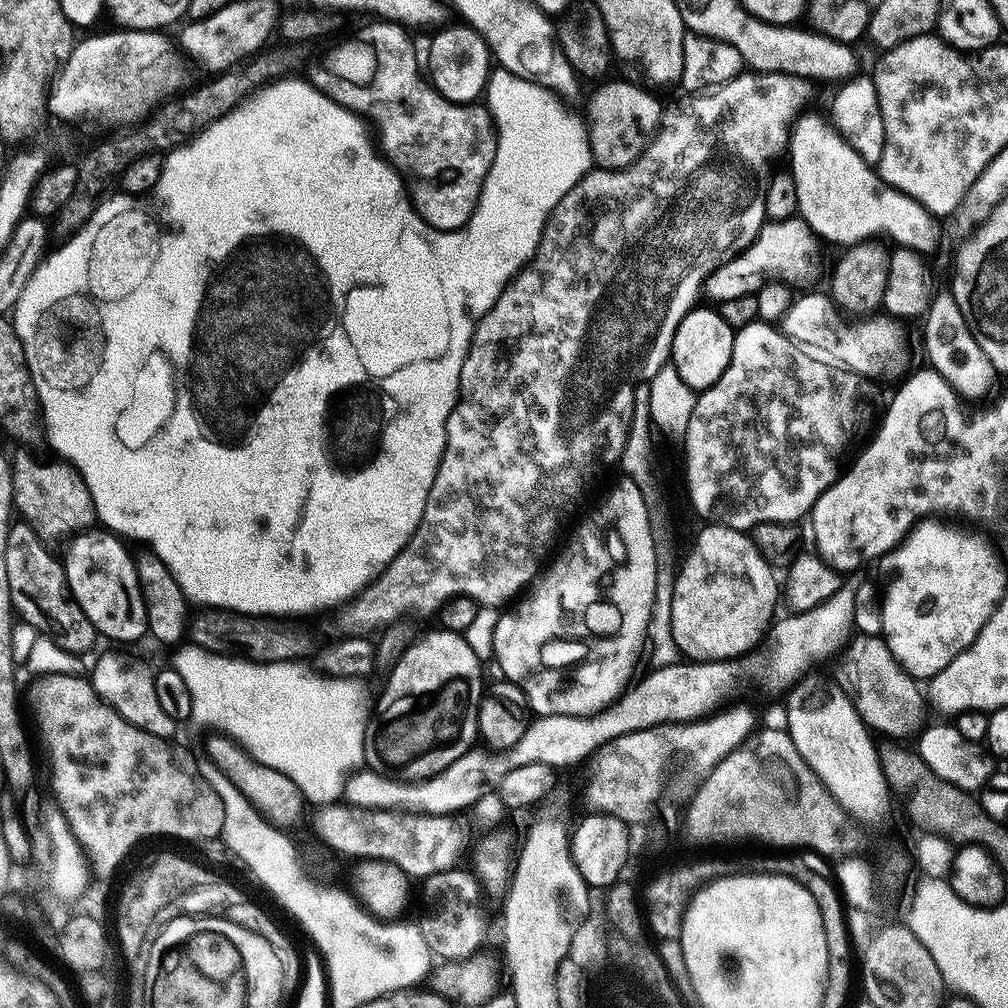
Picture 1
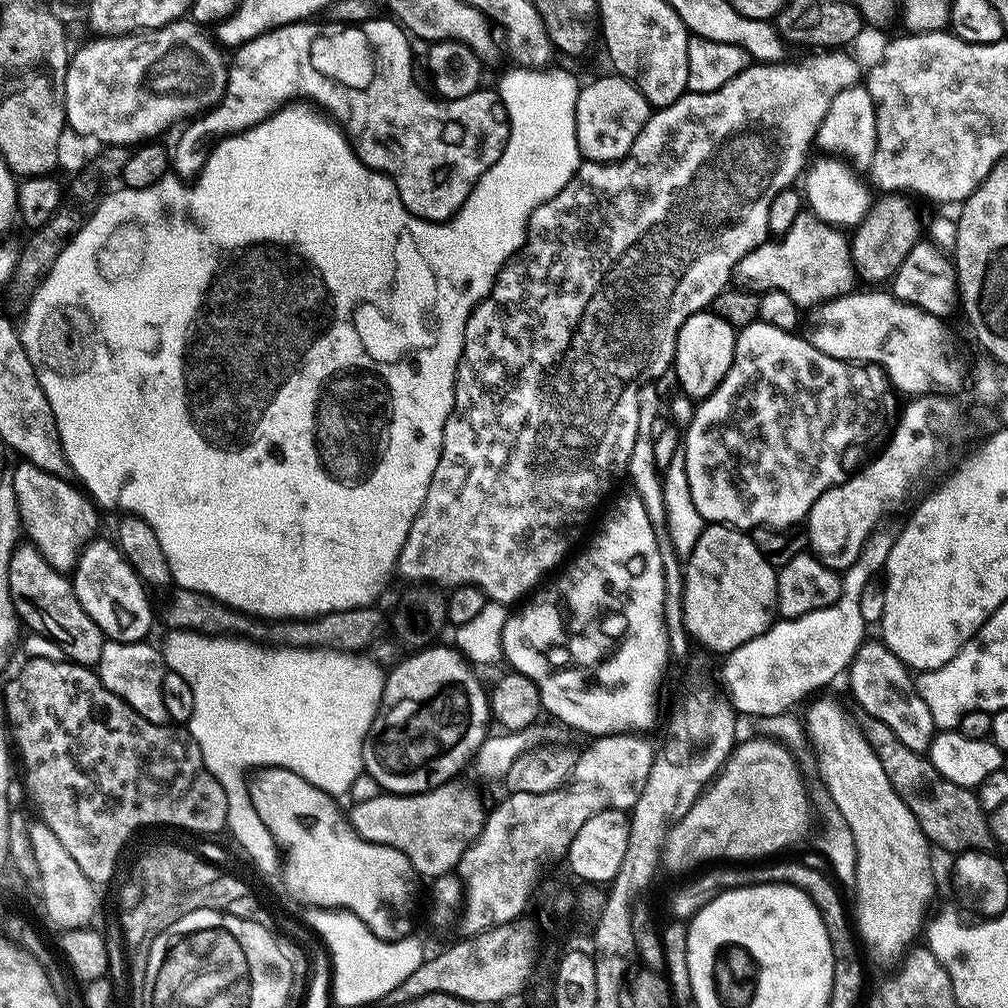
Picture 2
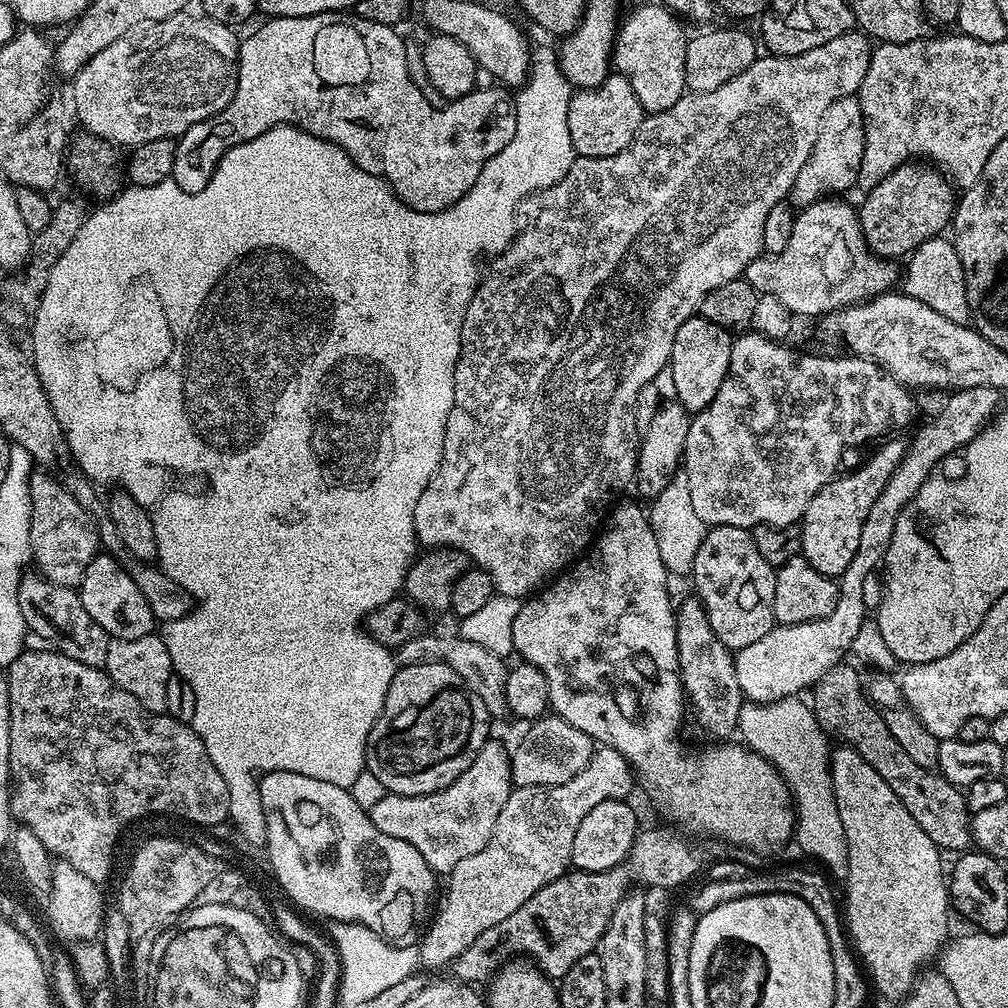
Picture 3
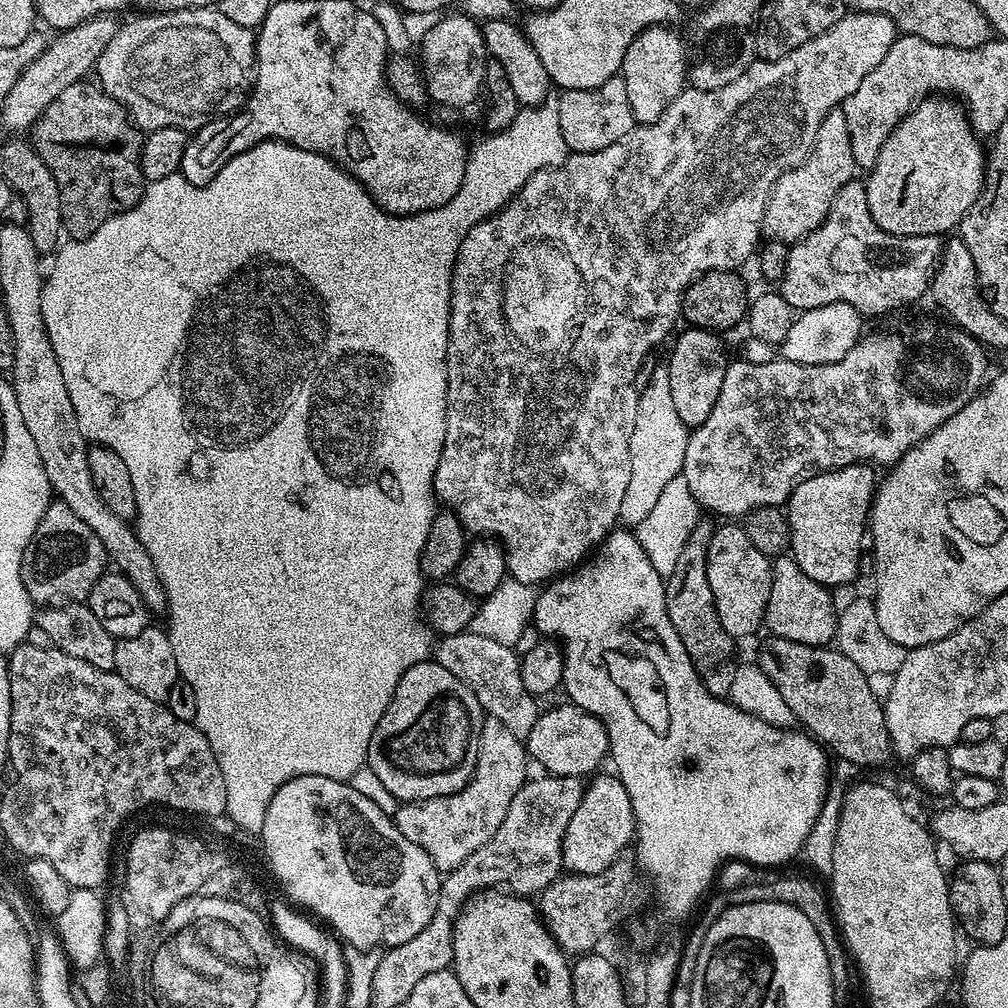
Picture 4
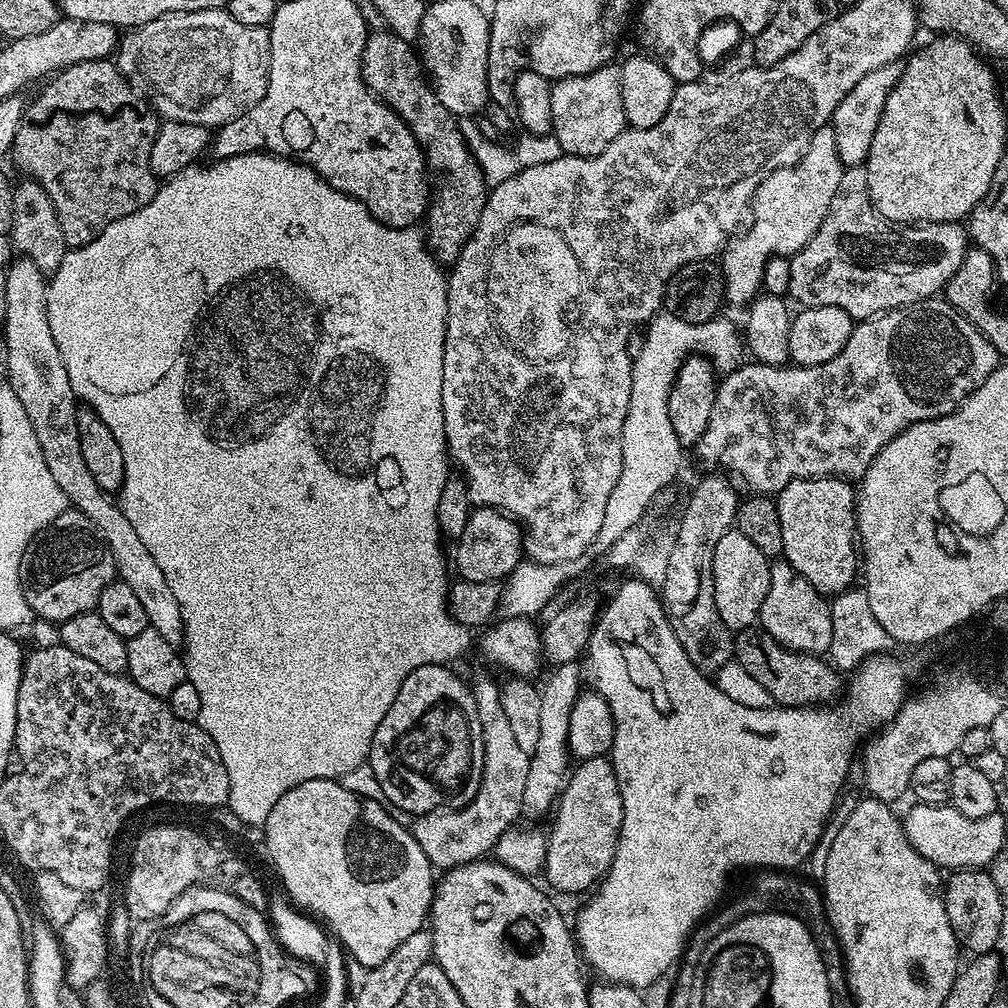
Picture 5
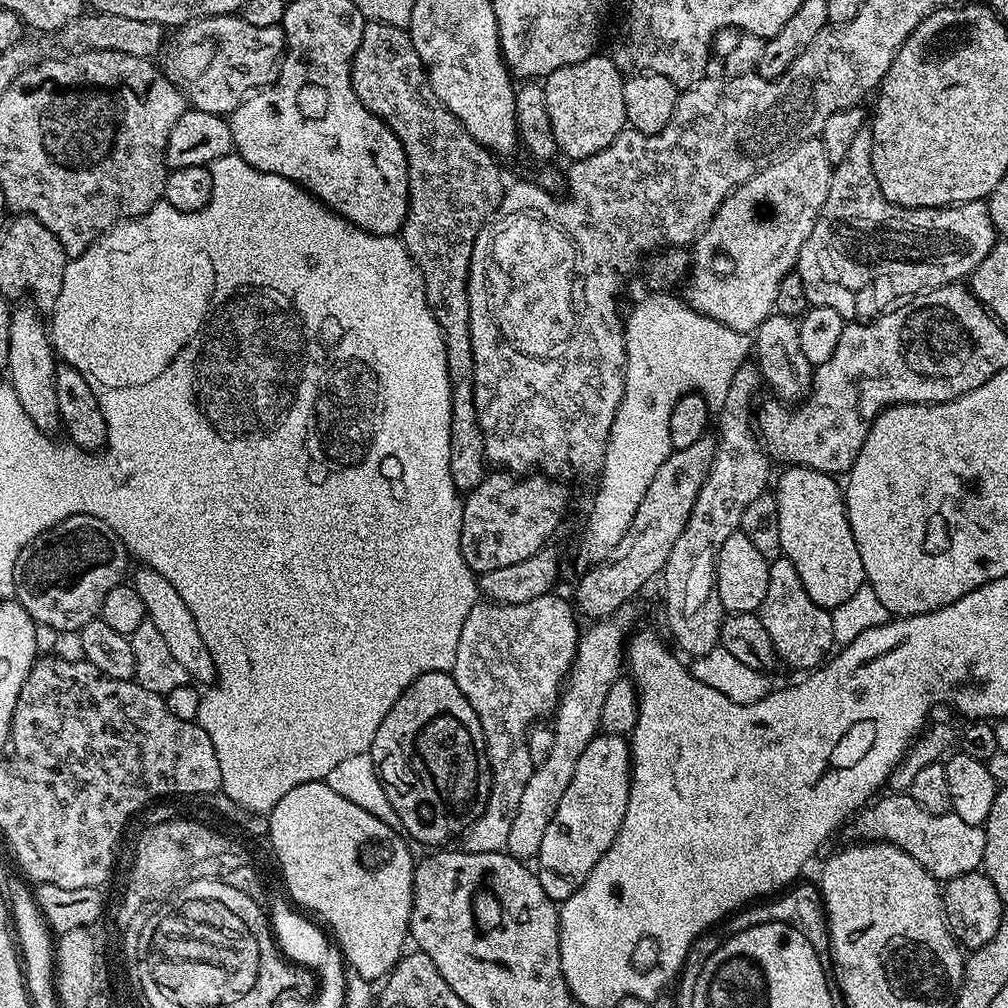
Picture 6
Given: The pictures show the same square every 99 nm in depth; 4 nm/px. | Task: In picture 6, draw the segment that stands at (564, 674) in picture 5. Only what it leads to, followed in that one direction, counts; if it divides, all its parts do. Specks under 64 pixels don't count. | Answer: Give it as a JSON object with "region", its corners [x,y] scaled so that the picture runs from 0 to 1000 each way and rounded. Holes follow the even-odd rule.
{"region":[[[615,602],[608,610],[590,616],[586,620],[587,624],[574,632],[571,651],[567,654],[567,661],[550,703],[552,715],[546,718],[550,740],[546,743],[546,750],[529,761],[522,776],[522,784],[518,784],[518,796],[514,796],[514,808],[510,808],[510,815],[506,815],[502,844],[512,853],[524,855],[534,847],[538,839],[538,827],[542,827],[542,819],[546,819],[550,804],[554,804],[554,796],[558,796],[558,788],[562,788],[562,780],[565,780],[565,772],[569,772],[569,760],[573,752],[577,752],[577,744],[581,744],[583,737],[593,729],[601,688],[605,681],[616,674],[615,662],[618,664],[621,659],[619,626],[631,615],[631,607],[625,602]]]}

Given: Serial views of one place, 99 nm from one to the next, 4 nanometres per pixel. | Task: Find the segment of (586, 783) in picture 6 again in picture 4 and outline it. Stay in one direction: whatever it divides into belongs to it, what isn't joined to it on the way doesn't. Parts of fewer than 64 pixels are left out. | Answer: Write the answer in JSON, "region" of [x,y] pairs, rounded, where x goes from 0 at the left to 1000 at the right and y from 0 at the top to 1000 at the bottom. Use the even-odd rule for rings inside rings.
{"region":[[[610,768],[595,769],[588,769],[582,775],[579,790],[561,823],[559,860],[572,869],[584,869],[601,863],[622,842],[619,840],[622,837],[624,840],[629,833],[631,813],[621,780],[617,780]]]}

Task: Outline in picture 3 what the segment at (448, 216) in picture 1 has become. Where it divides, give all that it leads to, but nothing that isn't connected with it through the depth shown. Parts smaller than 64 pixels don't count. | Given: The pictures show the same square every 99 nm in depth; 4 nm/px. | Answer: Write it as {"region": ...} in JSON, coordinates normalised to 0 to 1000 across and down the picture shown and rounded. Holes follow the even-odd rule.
{"region":[[[320,12],[304,18],[272,16],[263,19],[261,22],[263,24],[255,32],[250,32],[246,37],[243,38],[242,36],[237,41],[238,56],[235,62],[235,89],[231,99],[215,115],[188,125],[188,129],[185,129],[175,139],[173,169],[169,177],[175,182],[176,187],[185,188],[188,192],[196,192],[206,184],[208,177],[214,171],[215,165],[218,164],[219,157],[222,156],[228,147],[248,141],[252,137],[264,133],[269,127],[279,123],[288,123],[308,132],[309,135],[314,135],[336,145],[356,167],[371,173],[376,179],[382,179],[389,186],[390,192],[404,206],[410,206],[416,210],[438,210],[446,204],[450,204],[450,200],[454,200],[464,191],[466,185],[470,185],[470,181],[474,181],[474,173],[478,173],[478,165],[482,165],[482,161],[486,157],[493,155],[506,141],[506,137],[510,137],[512,105],[506,95],[494,95],[494,85],[484,85],[484,87],[480,88],[477,86],[475,89],[462,92],[456,99],[446,99],[438,102],[438,107],[432,107],[421,96],[420,89],[409,80],[409,75],[405,72],[405,52],[401,49],[401,40],[393,33],[394,29],[390,25],[376,24],[370,20],[359,20],[352,14],[337,15],[331,12]]]}

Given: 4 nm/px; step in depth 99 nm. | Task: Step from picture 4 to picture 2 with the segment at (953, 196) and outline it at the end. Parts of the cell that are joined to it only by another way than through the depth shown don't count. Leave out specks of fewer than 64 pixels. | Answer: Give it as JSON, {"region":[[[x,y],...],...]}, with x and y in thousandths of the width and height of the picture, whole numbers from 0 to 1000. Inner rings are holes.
{"region":[[[877,192],[864,203],[857,218],[848,224],[843,234],[843,255],[850,275],[858,278],[858,283],[873,284],[884,279],[885,273],[891,268],[895,256],[914,237],[913,224],[908,210],[905,208],[904,197],[893,192]]]}

